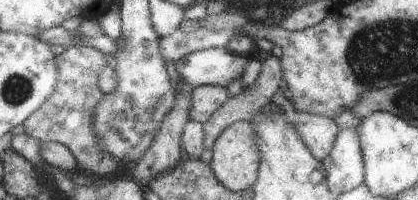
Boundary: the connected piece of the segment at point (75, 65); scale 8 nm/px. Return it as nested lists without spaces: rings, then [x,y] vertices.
[[[74,44],[63,48],[62,52],[54,56],[55,70],[57,71],[57,81],[52,91],[46,96],[46,99],[40,104],[21,124],[26,134],[39,142],[58,142],[65,145],[68,151],[75,159],[79,172],[89,172],[90,177],[109,176],[113,173],[119,173],[119,161],[114,156],[103,152],[98,145],[97,137],[93,132],[92,116],[94,115],[94,106],[104,95],[97,84],[98,72],[107,65],[106,56],[98,50]]]

